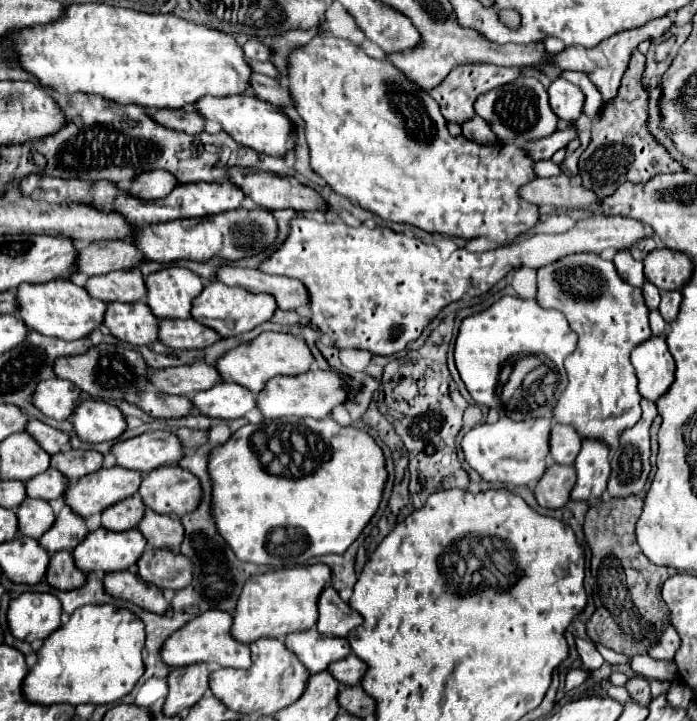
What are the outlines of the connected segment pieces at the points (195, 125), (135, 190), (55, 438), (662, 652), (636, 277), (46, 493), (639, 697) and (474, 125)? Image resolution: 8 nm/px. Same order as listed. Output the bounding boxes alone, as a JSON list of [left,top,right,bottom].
[[149,107,203,135],[127,169,179,201],[25,419,69,455],[647,627,679,659],[613,251,645,287],[25,467,67,501],[625,675,651,705],[461,115,498,145]]

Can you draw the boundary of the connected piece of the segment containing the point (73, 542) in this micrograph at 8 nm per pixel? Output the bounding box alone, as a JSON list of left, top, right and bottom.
[39,507,87,553]

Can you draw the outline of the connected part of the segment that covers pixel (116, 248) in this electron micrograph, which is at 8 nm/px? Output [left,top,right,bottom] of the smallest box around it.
[73,239,143,275]

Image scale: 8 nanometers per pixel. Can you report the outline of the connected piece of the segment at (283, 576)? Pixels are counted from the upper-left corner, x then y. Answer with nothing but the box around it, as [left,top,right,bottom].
[231,563,331,645]

